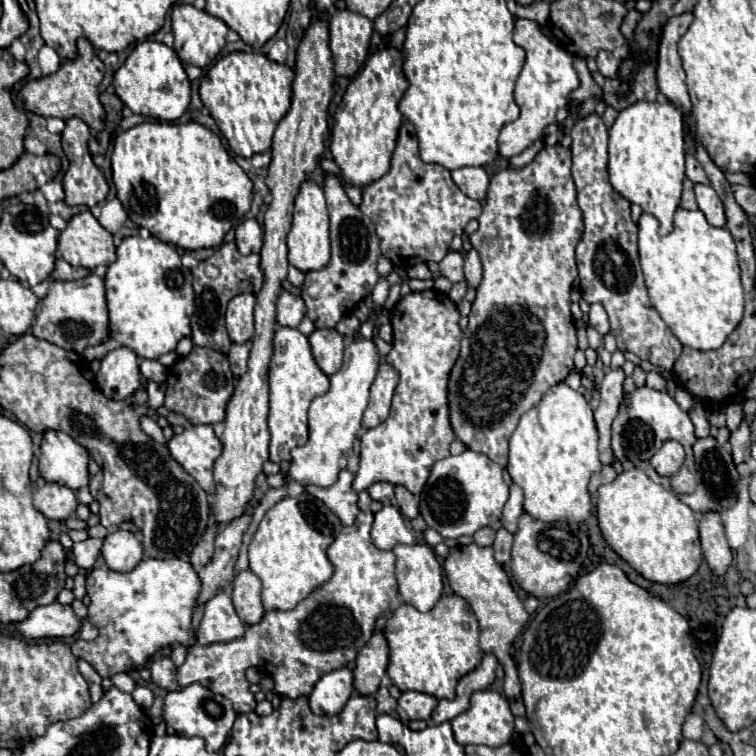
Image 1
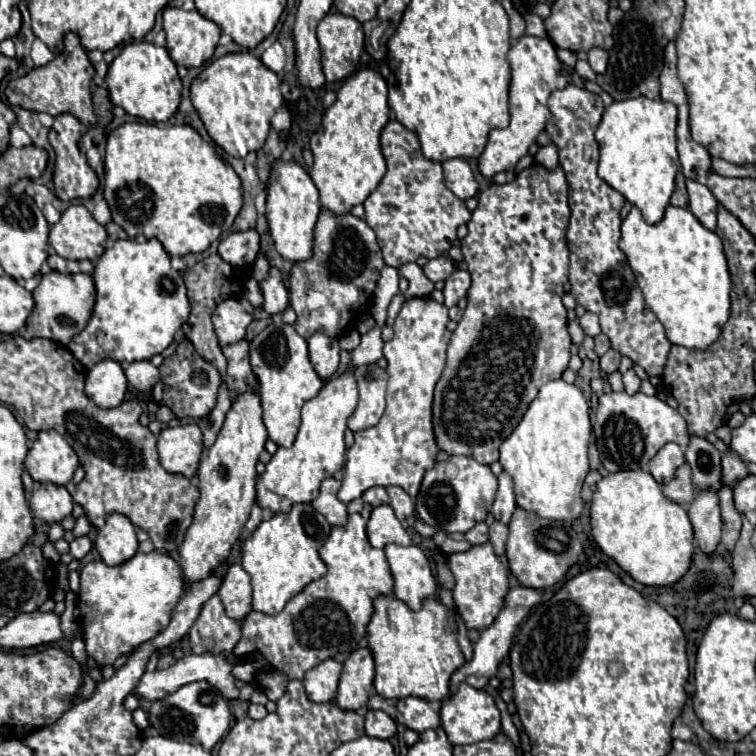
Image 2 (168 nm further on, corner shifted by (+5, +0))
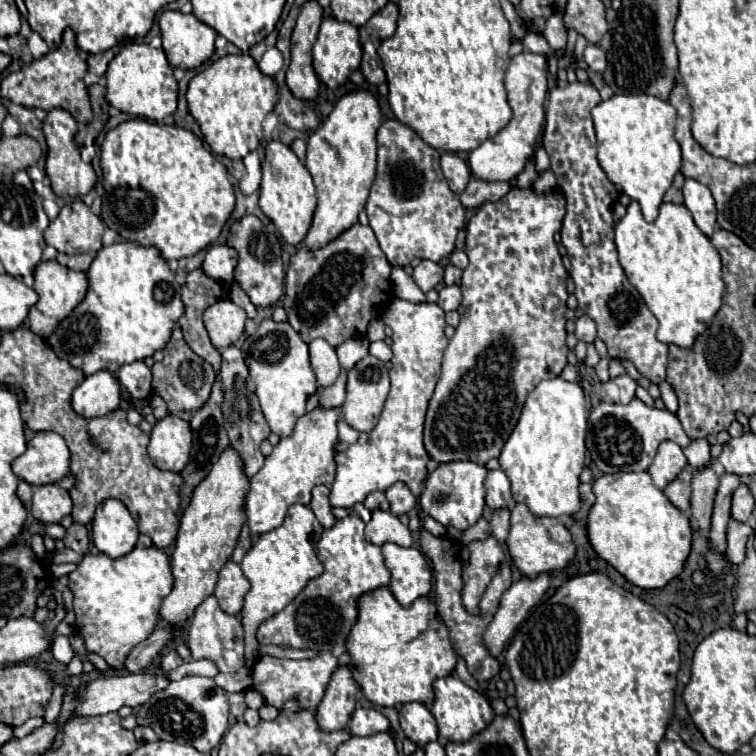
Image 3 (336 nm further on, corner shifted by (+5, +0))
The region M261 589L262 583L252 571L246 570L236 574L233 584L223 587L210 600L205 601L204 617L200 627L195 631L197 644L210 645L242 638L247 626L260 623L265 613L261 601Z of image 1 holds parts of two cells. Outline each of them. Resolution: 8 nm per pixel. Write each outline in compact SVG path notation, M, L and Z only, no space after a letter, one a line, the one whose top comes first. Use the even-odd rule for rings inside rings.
M241 571L233 579L232 602L246 627L260 623L264 618L261 589L262 583L252 571Z
M230 584L205 601L204 617L195 631L197 644L210 645L244 636L246 626L236 614L232 591L233 584Z

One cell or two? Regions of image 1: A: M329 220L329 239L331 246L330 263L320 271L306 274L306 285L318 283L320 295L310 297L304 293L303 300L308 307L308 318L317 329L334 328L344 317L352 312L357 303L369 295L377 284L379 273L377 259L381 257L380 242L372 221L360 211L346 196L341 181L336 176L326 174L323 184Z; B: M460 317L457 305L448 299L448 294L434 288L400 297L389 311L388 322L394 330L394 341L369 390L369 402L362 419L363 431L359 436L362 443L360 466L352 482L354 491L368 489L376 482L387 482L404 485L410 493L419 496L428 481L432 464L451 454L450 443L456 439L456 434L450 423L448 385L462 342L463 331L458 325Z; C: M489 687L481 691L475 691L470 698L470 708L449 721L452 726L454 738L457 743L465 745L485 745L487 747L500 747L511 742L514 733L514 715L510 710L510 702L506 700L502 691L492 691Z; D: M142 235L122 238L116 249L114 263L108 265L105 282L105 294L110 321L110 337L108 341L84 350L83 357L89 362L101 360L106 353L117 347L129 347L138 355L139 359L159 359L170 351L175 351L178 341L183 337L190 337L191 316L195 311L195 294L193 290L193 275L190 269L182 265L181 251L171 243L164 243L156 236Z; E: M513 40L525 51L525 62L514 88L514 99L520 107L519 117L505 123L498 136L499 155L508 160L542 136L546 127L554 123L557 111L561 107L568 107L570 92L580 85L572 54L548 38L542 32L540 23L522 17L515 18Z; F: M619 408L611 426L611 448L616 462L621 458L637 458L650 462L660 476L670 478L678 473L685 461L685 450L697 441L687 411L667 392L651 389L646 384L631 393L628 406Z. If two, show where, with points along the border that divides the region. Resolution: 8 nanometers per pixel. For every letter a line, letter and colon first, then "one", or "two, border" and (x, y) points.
A: one
B: two, border (383, 360), (398, 374), (389, 413), (376, 426), (363, 430)
C: one
D: one
E: one
F: two, border (685, 449), (676, 440), (669, 439), (647, 460)

